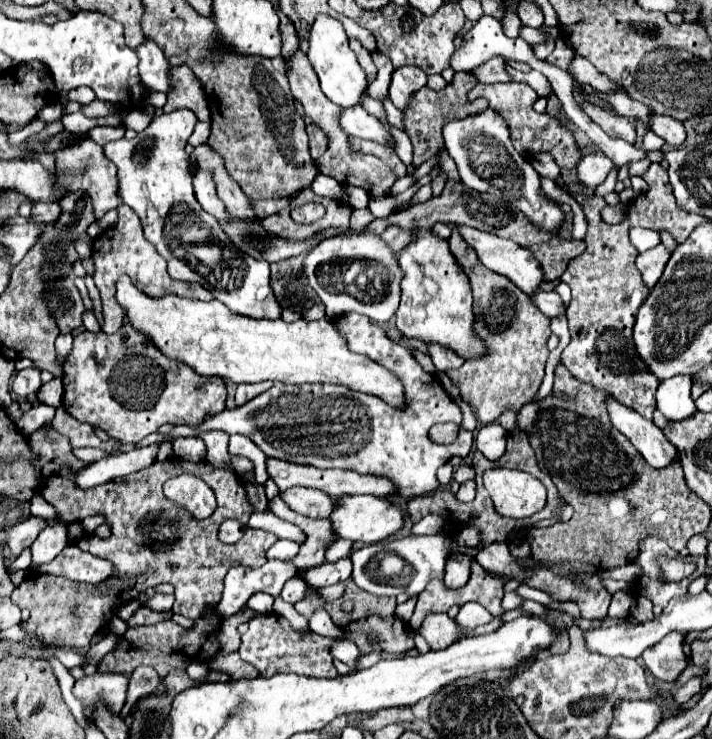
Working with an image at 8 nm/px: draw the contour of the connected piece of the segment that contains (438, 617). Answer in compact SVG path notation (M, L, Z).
M429 613L417 633L429 643L433 651L445 649L447 645L459 641L461 637L471 637L471 635L484 635L496 631L503 625L500 619L495 619L491 623L478 626L477 629L465 629L461 627L455 619L451 619L447 613Z

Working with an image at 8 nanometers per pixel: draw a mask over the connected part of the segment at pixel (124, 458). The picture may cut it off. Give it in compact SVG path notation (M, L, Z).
M157 443L149 445L149 447L139 447L139 449L123 453L123 455L111 455L111 457L93 461L93 463L85 465L83 469L75 471L73 477L81 489L89 489L93 485L107 483L121 475L129 475L137 469L143 469L143 467L151 465L155 461L155 457L157 457Z

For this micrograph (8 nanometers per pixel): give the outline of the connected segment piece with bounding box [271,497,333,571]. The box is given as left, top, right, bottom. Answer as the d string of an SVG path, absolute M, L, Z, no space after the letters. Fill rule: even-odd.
M279 497L273 499L271 503L271 511L275 511L275 515L283 521L291 521L295 525L299 525L307 539L301 545L301 551L289 559L287 563L293 563L297 567L297 571L309 569L309 567L319 567L325 561L325 549L327 543L333 539L333 531L331 531L331 521L329 519L307 519L295 511L291 511Z

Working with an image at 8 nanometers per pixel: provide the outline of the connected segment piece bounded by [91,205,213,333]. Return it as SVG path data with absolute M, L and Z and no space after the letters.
M119 205L119 221L117 225L113 225L109 229L109 233L103 233L95 239L93 243L93 281L97 285L97 289L101 291L101 301L103 301L103 331L105 333L115 333L121 323L123 323L123 311L121 307L115 303L115 281L119 279L119 275L129 275L131 281L147 295L151 297L161 297L161 295L181 295L181 297L193 297L193 299L201 299L201 301L211 301L211 293L207 289L203 289L199 283L185 283L185 281L175 281L169 277L167 273L167 263L163 261L163 257L157 253L155 245L151 245L145 237L143 237L143 223L139 221L137 213L133 209L129 209L127 205Z

